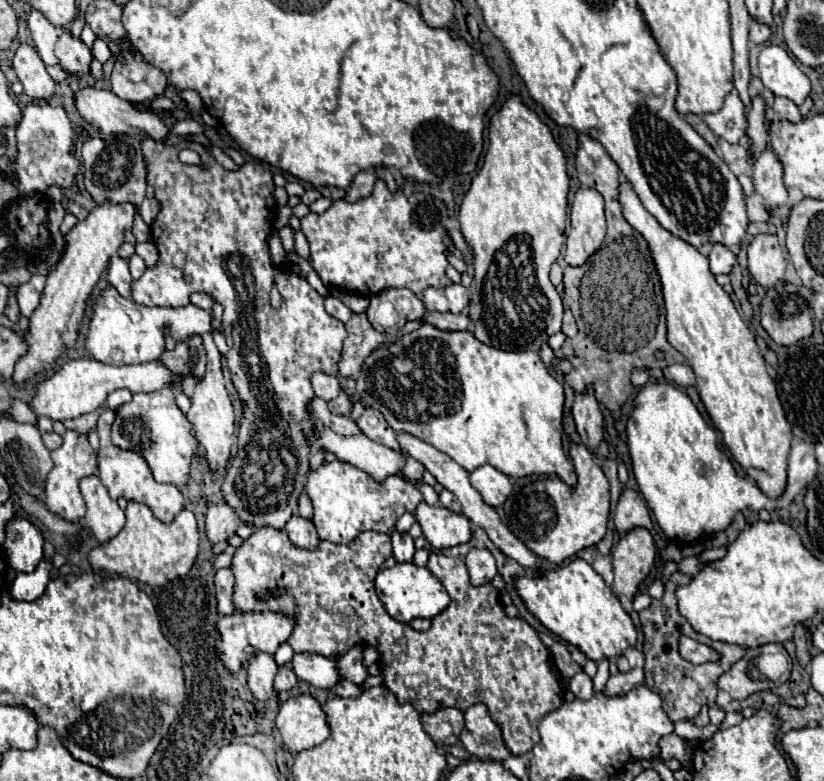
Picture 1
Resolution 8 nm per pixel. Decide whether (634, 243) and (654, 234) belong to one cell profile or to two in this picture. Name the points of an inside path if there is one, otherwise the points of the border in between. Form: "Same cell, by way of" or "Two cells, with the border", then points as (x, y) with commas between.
Two cells, with the border (622, 179), (620, 186), (617, 188), (621, 210), (629, 226), (638, 231), (648, 244), (649, 254), (652, 256), (652, 261), (660, 278), (666, 317)

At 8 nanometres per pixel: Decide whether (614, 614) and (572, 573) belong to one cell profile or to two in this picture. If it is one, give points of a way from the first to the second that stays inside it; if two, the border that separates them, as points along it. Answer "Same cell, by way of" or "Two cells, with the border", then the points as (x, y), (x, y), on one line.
Same cell, by way of (589, 598)

